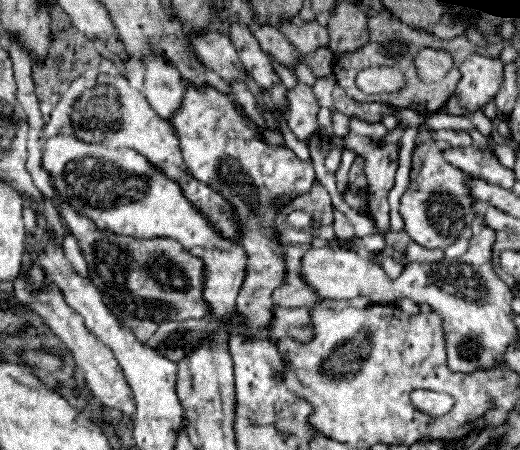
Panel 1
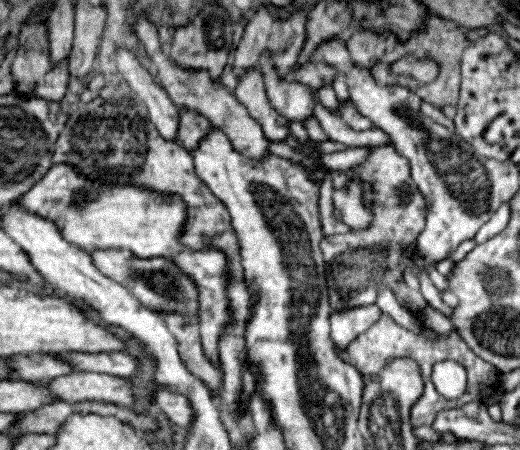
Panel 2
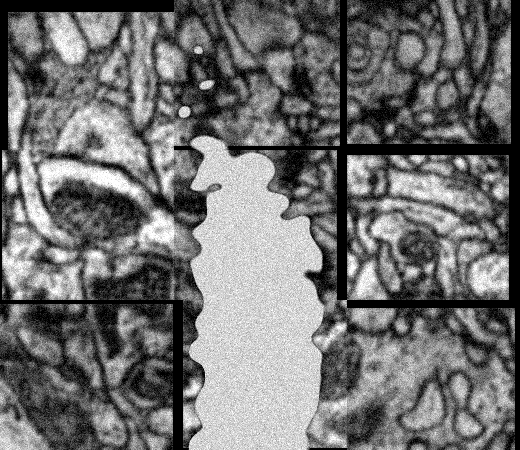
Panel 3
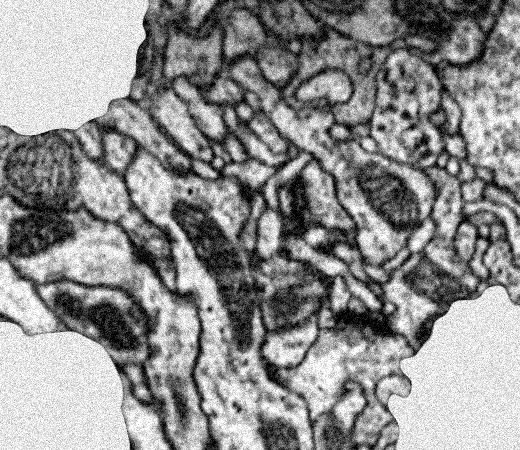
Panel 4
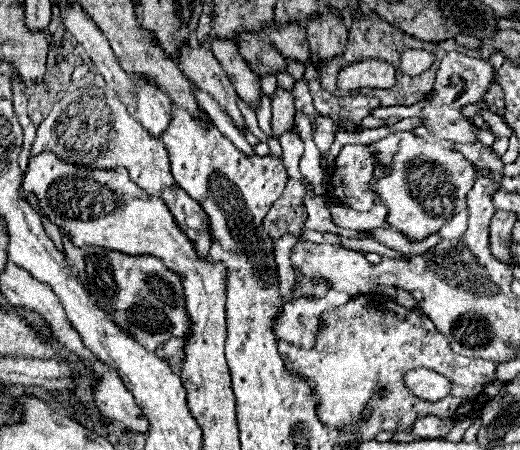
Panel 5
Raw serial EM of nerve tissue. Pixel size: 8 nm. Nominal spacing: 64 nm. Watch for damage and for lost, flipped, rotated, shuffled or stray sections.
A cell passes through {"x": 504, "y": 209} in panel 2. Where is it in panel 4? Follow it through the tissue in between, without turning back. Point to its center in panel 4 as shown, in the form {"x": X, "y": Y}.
{"x": 424, "y": 236}

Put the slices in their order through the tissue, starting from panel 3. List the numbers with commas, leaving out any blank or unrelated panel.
3, 1, 5, 4, 2

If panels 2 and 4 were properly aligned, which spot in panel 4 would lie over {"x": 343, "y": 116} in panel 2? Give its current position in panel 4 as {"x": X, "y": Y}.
{"x": 264, "y": 143}

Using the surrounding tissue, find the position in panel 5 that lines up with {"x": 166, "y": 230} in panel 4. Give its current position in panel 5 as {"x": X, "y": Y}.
{"x": 203, "y": 210}

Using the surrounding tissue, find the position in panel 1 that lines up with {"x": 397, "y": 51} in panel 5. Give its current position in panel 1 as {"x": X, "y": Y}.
{"x": 413, "y": 58}

